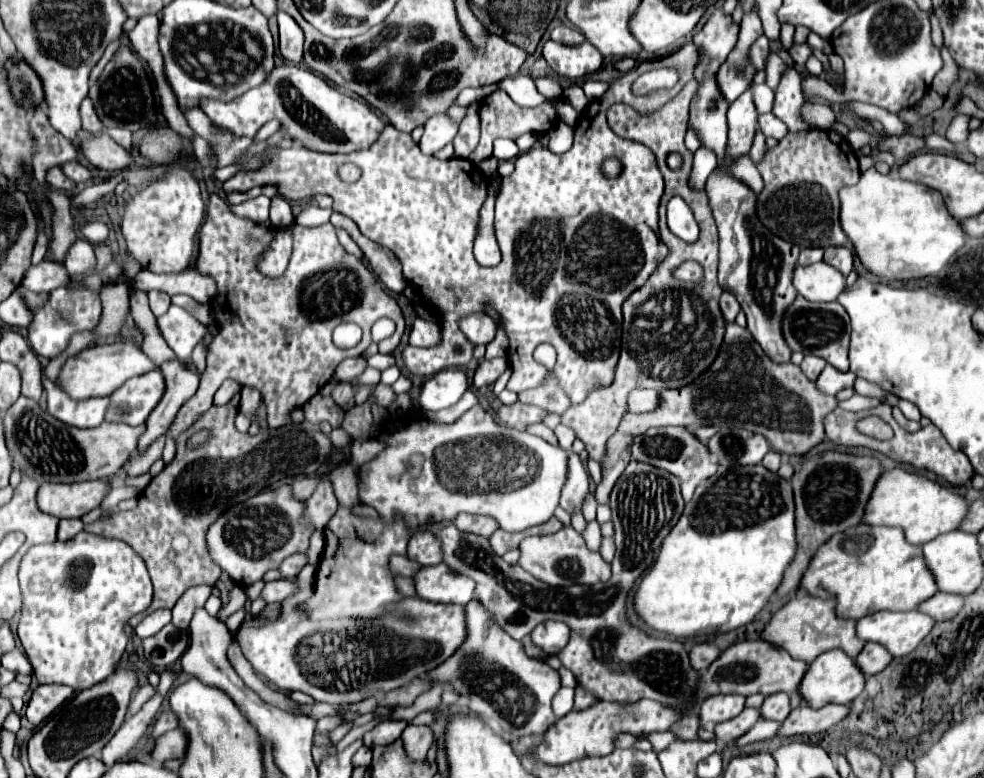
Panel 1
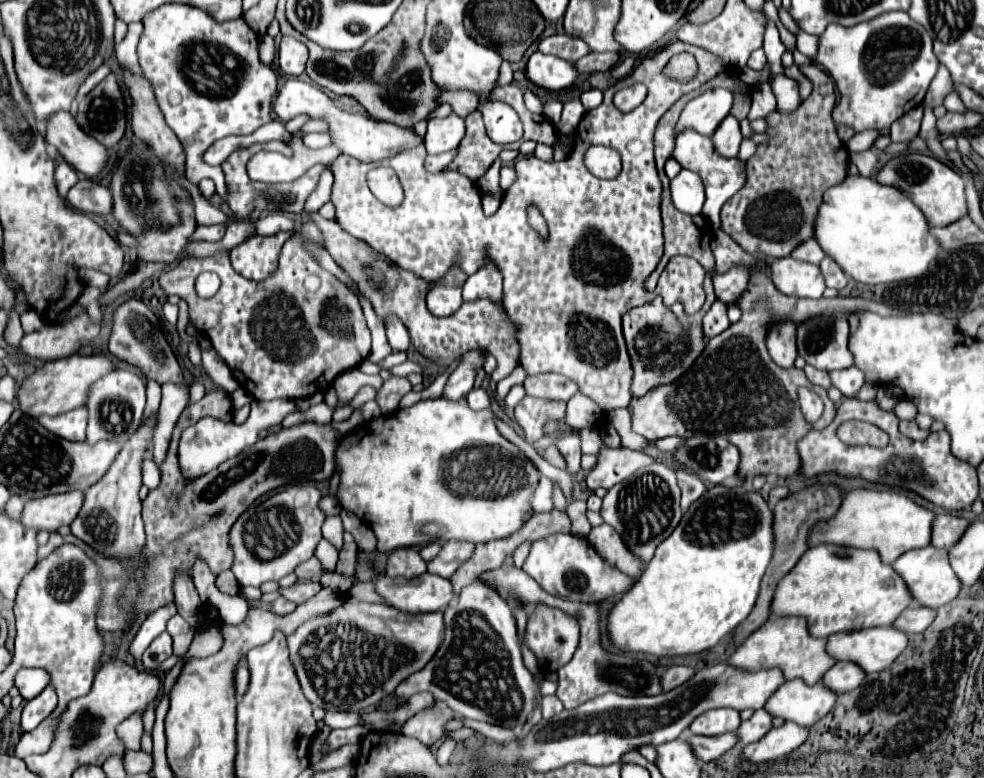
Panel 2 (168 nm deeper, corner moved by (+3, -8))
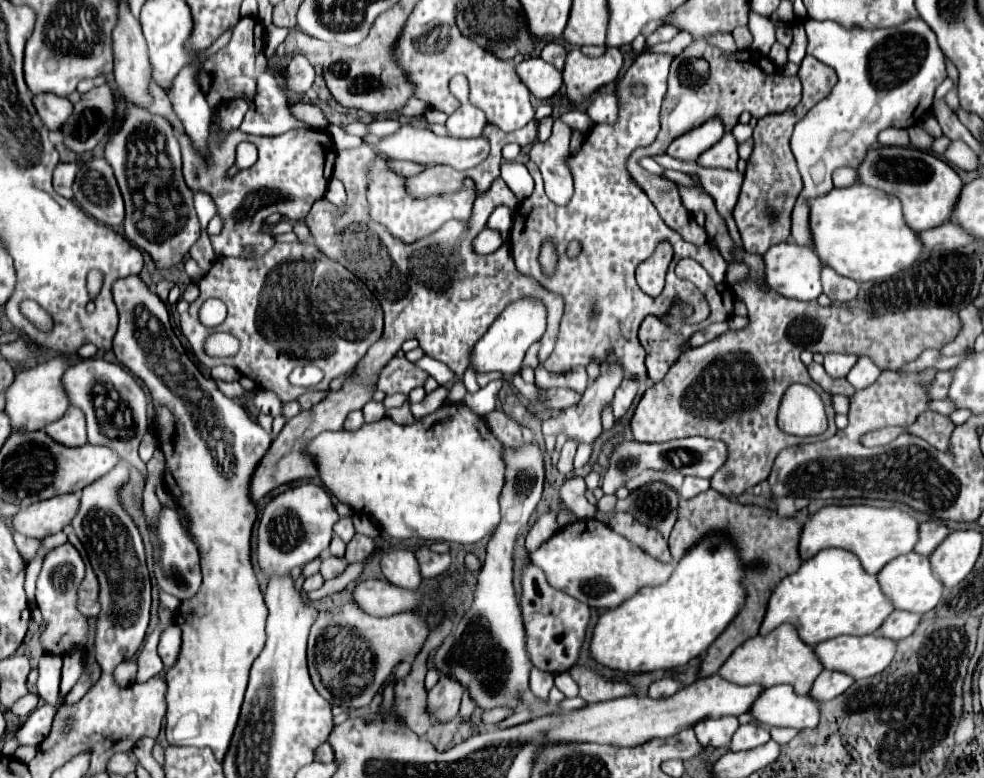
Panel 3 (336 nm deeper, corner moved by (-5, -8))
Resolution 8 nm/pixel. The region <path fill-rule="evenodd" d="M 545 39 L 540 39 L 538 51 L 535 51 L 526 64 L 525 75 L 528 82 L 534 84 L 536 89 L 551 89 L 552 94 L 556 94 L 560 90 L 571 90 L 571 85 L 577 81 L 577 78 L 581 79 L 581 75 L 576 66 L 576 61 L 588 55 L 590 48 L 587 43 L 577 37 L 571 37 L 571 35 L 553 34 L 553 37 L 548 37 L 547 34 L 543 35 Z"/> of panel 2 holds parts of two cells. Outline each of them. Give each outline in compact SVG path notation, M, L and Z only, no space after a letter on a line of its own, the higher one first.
M553 34L553 37L543 35L545 39L540 39L538 49L541 53L555 55L566 59L567 61L576 62L584 55L588 55L590 48L587 43L571 35Z
M535 51L526 64L525 75L528 82L534 84L536 89L551 89L552 94L560 90L571 90L571 85L581 79L576 62L561 59L555 55Z

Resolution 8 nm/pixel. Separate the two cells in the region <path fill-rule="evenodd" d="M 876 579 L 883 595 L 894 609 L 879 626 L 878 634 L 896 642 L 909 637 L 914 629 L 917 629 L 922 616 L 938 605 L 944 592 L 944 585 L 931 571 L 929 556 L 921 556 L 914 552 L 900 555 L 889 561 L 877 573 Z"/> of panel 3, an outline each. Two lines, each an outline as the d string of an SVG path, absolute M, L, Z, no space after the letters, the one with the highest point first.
M914 552L889 561L877 573L876 579L883 595L889 604L893 605L894 610L909 611L922 616L938 605L944 592L944 585L931 571L929 556L921 556Z
M893 610L889 616L886 616L884 623L879 626L878 634L886 639L899 641L905 639L917 629L922 615L910 613L909 611Z

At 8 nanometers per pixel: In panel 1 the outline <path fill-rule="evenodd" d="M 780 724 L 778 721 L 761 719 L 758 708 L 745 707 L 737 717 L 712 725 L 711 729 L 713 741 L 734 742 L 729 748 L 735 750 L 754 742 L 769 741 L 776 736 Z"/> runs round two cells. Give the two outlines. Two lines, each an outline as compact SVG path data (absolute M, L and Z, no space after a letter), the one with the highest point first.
M745 707L737 717L724 721L724 723L712 725L713 741L722 741L724 743L736 742L740 736L744 736L760 719L761 713L758 708Z
M760 719L745 733L744 736L740 736L734 744L730 745L729 748L735 750L754 742L762 740L769 741L772 737L776 736L780 724L781 722L778 721Z

